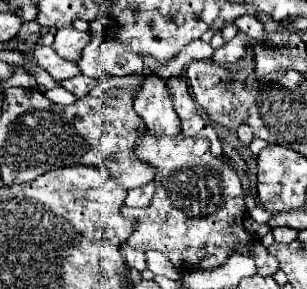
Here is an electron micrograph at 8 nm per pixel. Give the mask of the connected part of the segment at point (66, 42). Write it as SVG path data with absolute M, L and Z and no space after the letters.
M66 26L60 28L54 36L54 50L64 58L64 60L72 60L78 62L82 58L82 50L84 46L90 42L90 34L88 32L78 32L74 26Z

